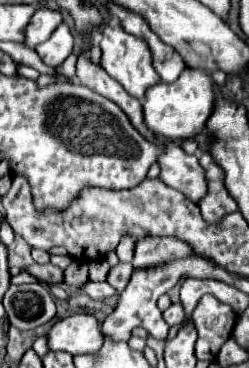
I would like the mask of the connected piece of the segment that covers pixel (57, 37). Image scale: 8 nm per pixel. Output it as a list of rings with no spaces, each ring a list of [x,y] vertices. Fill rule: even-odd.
[[[60,24],[52,32],[52,38],[50,40],[46,40],[46,42],[42,42],[42,44],[36,46],[36,52],[38,52],[38,56],[42,58],[42,62],[46,66],[56,68],[72,52],[72,44],[74,44],[74,38],[72,38],[68,26],[66,24]]]

